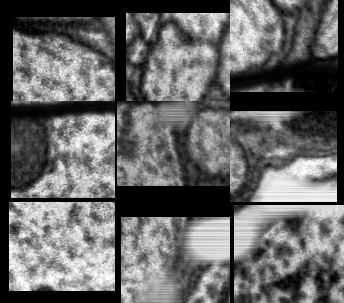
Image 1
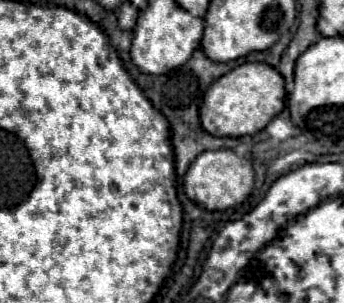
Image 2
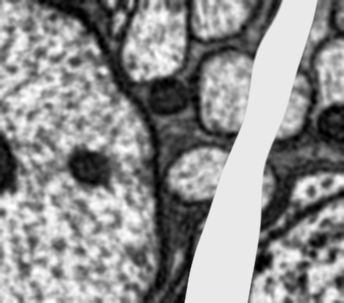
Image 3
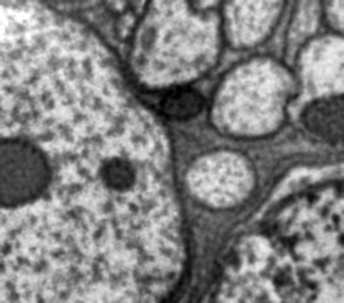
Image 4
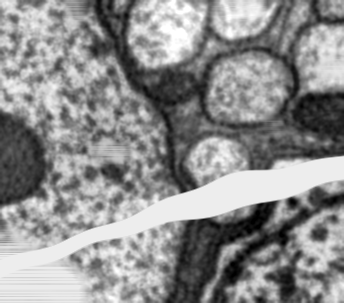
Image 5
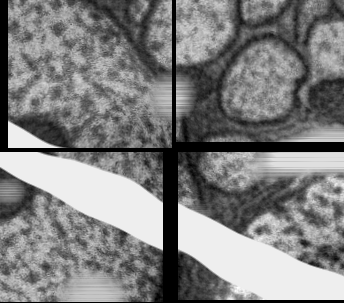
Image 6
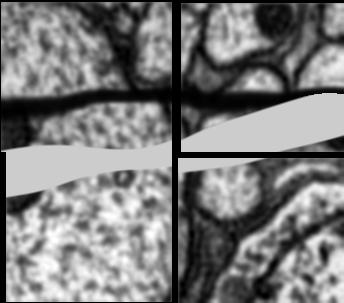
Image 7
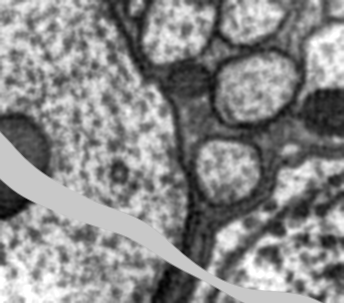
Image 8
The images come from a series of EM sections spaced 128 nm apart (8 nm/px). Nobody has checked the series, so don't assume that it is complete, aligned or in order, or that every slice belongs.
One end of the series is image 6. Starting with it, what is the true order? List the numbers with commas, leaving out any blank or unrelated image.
6, 4, 3, 5, 8, 1, 2, 7

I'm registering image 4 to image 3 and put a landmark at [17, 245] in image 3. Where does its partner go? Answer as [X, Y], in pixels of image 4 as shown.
[37, 250]

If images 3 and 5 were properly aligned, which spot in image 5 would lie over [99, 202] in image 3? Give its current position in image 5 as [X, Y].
[121, 204]

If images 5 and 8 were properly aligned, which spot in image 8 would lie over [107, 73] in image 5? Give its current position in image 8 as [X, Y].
[118, 70]

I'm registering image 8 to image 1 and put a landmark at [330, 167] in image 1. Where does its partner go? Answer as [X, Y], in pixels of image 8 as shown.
[343, 169]

